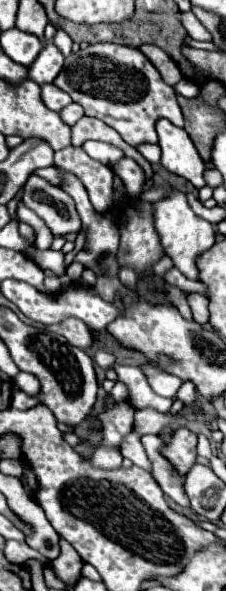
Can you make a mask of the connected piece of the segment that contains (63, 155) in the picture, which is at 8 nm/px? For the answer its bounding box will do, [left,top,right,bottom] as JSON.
[55,146,113,212]

